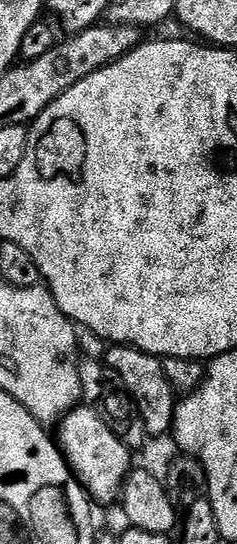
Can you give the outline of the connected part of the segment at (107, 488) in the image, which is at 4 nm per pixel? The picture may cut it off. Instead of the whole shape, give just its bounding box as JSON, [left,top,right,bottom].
[56,405,131,504]

